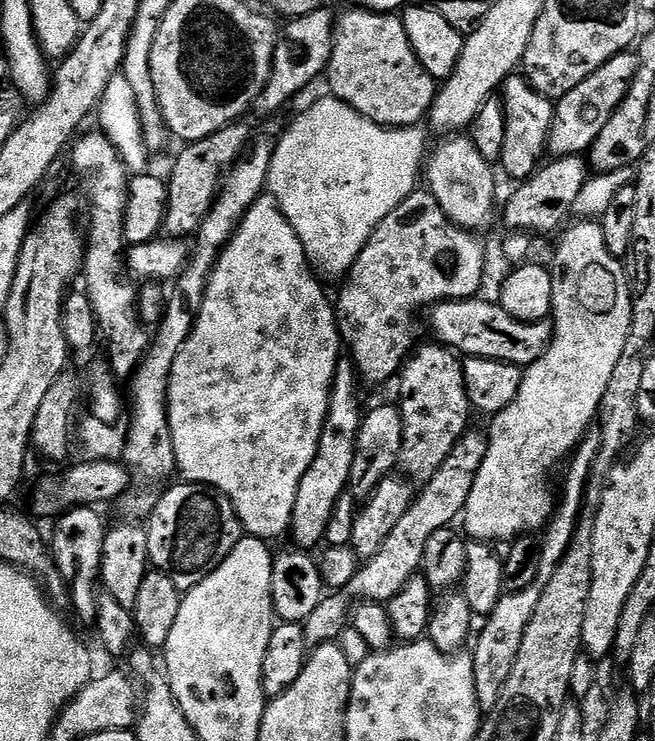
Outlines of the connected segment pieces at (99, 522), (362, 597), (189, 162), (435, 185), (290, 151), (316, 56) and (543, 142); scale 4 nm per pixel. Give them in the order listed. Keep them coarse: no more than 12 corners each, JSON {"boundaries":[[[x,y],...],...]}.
{"boundaries":[[[95,507],[71,508],[50,532],[71,611],[96,618],[109,525]],[[470,430],[386,542],[303,622],[339,641],[354,601],[389,605],[423,569],[430,534],[461,519],[486,456]],[[244,122],[185,143],[163,235],[192,238],[250,143]],[[471,135],[441,140],[427,187],[452,224],[487,226],[493,165]],[[331,94],[275,141],[267,191],[321,273],[417,191],[423,127]],[[334,16],[289,19],[254,108],[268,116],[325,75]],[[523,75],[502,85],[506,146],[499,167],[515,182],[541,167],[553,101]]]}

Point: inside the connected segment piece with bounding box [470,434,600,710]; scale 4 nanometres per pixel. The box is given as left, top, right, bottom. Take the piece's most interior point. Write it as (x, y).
(497, 647)

